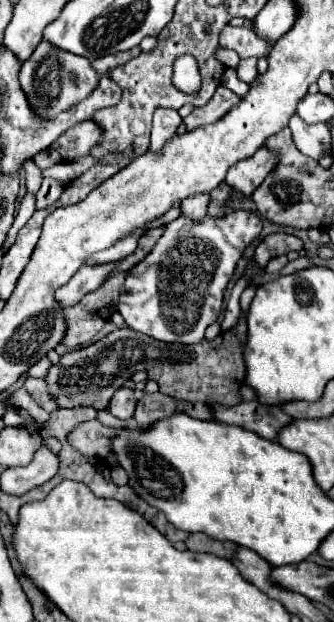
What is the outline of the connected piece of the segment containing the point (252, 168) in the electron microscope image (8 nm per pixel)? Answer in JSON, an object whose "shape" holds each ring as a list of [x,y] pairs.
{"shape":[[[261,147],[253,157],[235,163],[229,169],[225,181],[233,189],[247,193],[247,197],[249,197],[261,185],[261,181],[267,177],[267,173],[273,169],[273,165],[275,165],[273,153],[267,147]]]}

